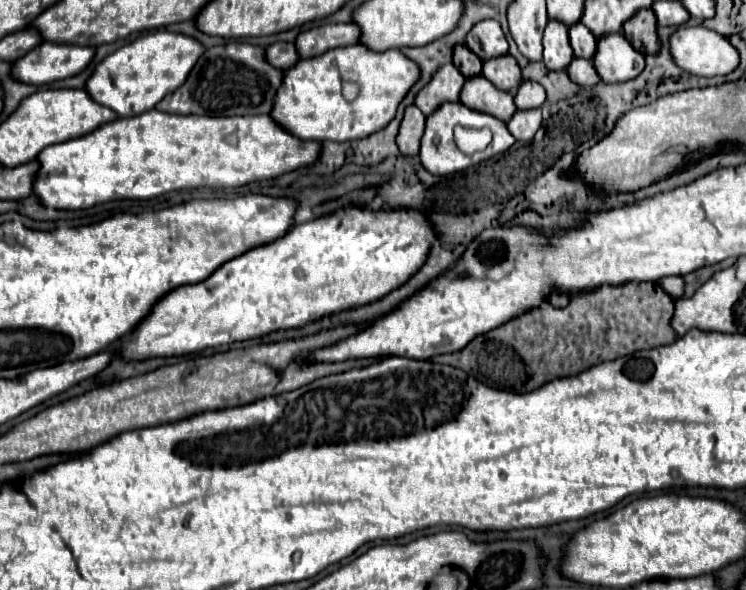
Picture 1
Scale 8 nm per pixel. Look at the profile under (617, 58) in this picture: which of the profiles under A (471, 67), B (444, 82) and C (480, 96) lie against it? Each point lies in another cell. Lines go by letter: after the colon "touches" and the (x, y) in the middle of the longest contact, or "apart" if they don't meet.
A: apart
B: apart
C: apart

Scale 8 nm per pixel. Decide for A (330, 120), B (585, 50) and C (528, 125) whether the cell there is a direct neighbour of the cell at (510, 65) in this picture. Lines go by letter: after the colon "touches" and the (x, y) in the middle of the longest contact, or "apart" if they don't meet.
A: apart
B: apart
C: apart

